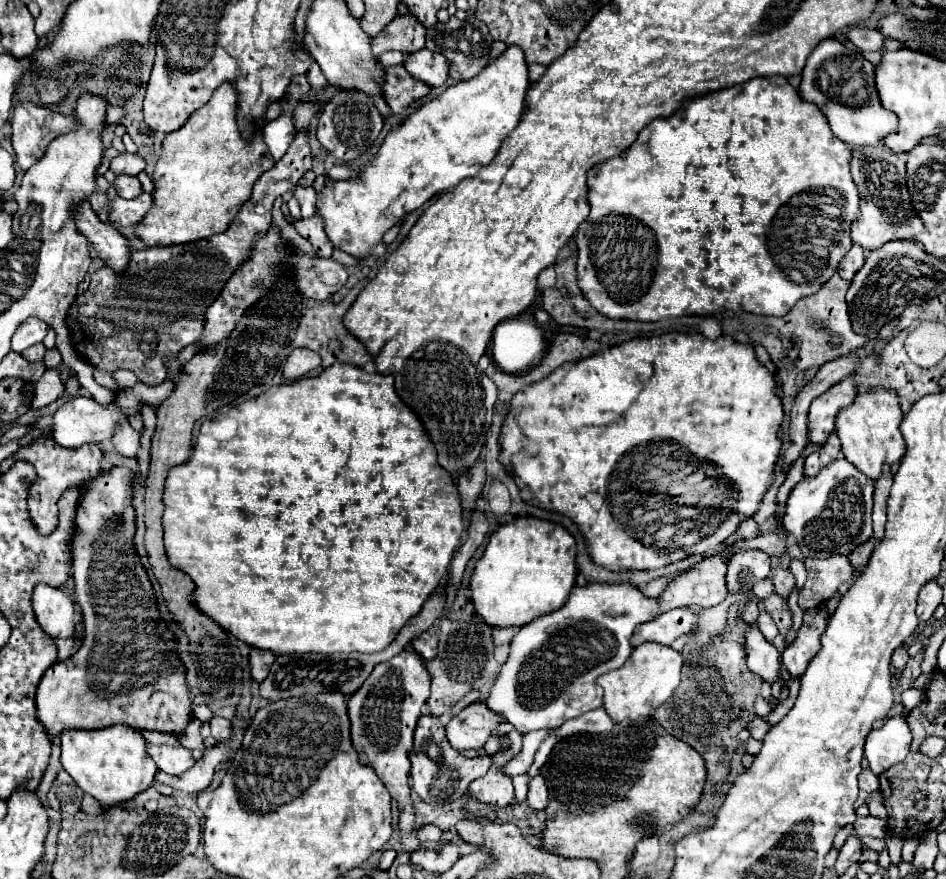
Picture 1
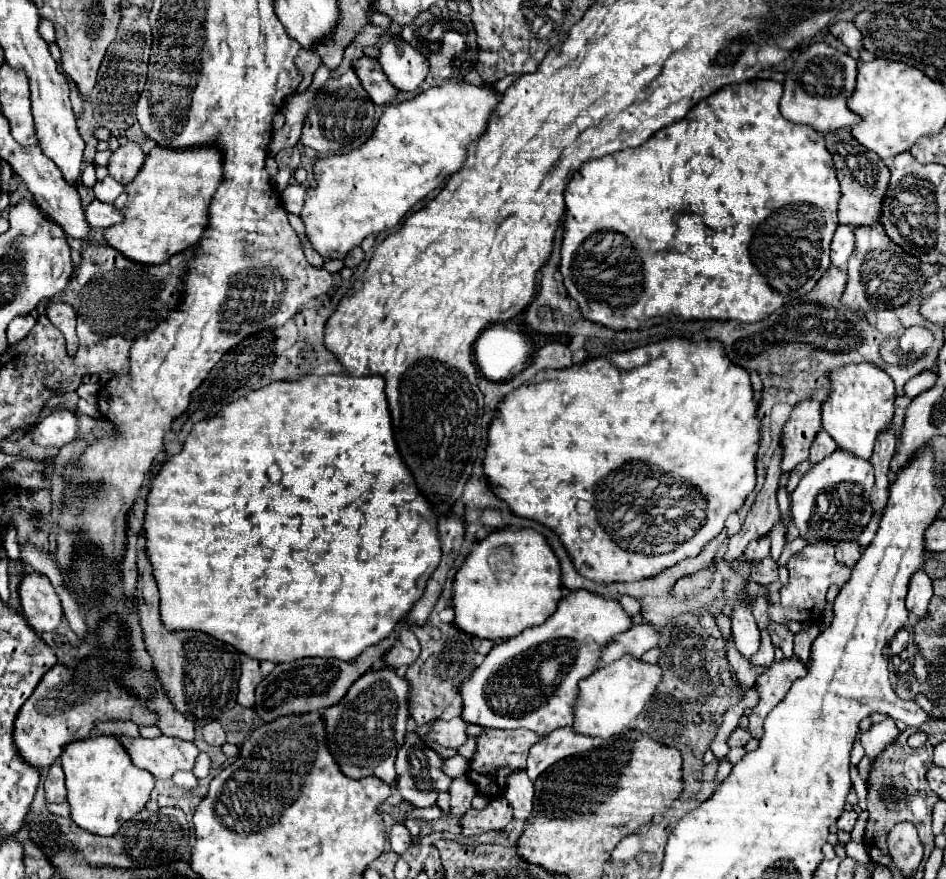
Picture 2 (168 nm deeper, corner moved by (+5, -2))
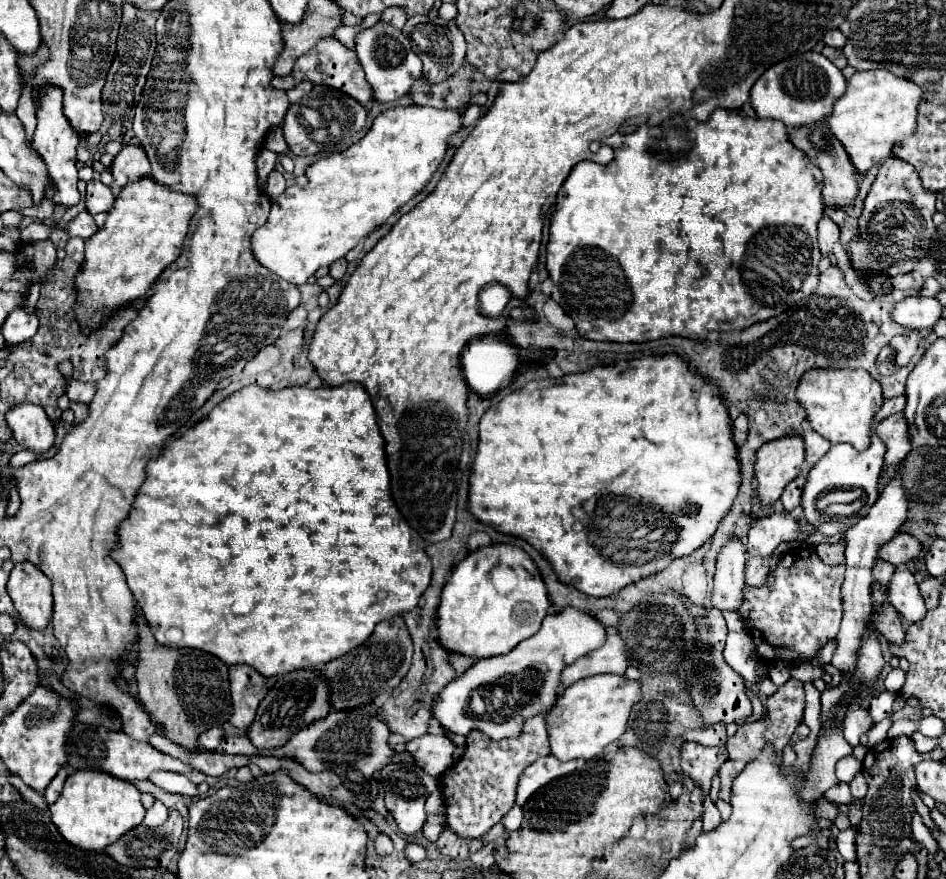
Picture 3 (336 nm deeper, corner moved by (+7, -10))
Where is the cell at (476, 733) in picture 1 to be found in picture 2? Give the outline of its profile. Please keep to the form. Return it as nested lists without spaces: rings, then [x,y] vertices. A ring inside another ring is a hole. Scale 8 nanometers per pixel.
[[[455,717],[451,721],[435,721],[429,729],[429,737],[443,745],[443,747],[451,747],[451,749],[457,749],[459,745],[463,745],[467,741],[467,723],[461,719],[461,717]]]

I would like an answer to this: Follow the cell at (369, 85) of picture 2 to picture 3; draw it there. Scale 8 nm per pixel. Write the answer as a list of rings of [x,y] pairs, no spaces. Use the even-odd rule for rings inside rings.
[[[335,37],[317,43],[317,47],[313,47],[313,51],[309,51],[309,55],[303,55],[297,61],[297,67],[293,67],[293,71],[289,75],[275,77],[273,87],[287,91],[287,89],[293,89],[295,85],[299,85],[305,79],[309,79],[313,83],[325,83],[325,85],[337,87],[339,91],[345,91],[347,95],[353,95],[353,99],[357,99],[361,105],[369,105],[369,103],[375,101],[373,99],[373,89],[365,81],[365,73],[361,71],[361,63],[359,63],[357,55],[353,51],[345,49]]]

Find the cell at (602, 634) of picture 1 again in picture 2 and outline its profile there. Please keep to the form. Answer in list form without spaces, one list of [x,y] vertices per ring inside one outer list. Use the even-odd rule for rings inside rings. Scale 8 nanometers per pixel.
[[[573,591],[563,597],[557,605],[557,611],[539,627],[529,627],[523,633],[495,643],[487,653],[485,661],[471,673],[471,679],[465,679],[459,685],[459,695],[463,701],[461,719],[481,727],[493,729],[529,729],[539,735],[547,735],[559,727],[573,723],[573,703],[579,695],[577,683],[589,677],[599,663],[601,649],[617,635],[631,627],[631,617],[615,599],[603,599],[601,595],[587,591]]]

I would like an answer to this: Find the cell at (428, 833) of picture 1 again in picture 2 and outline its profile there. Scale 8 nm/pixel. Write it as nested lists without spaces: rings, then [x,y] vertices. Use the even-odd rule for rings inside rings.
[[[397,823],[391,827],[389,831],[389,845],[395,853],[405,853],[407,847],[411,845],[411,835],[409,835],[409,829],[403,825],[403,823]]]

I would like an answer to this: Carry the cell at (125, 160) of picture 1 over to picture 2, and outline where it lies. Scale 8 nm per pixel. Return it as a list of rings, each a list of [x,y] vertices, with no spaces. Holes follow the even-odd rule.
[[[125,143],[119,145],[119,149],[115,149],[109,157],[109,175],[113,179],[117,179],[119,183],[127,185],[135,179],[135,175],[139,173],[141,165],[143,165],[145,153],[137,143]]]

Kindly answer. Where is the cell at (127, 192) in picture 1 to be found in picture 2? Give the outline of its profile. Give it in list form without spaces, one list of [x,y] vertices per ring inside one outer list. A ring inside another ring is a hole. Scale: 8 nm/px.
[[[107,175],[103,181],[97,181],[93,185],[95,199],[97,201],[103,201],[103,203],[113,203],[123,191],[125,191],[125,187],[121,183],[117,183],[111,175]]]

